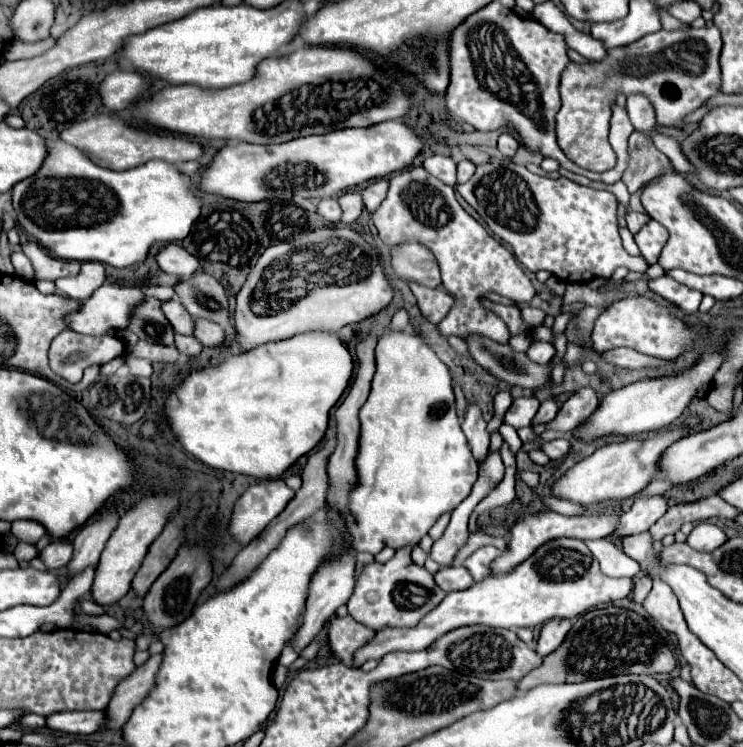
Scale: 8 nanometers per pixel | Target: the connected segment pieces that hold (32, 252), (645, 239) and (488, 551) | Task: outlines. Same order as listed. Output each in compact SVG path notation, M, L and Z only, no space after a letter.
M33 239L23 245L23 253L31 259L35 269L35 281L37 279L49 279L55 281L59 277L71 277L79 273L77 261L61 261L51 257L45 249L41 249Z
M653 219L635 235L635 241L641 249L641 255L649 261L649 265L657 263L659 253L661 253L663 245L667 243L667 237L669 237L667 229L661 223L653 221Z
M487 545L487 547L477 549L473 555L469 555L465 559L465 567L469 569L469 573L473 575L475 581L481 581L491 575L491 565L497 557L501 557L501 551L493 545Z

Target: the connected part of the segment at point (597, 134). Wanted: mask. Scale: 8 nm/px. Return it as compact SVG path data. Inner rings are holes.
M715 25L703 29L657 31L637 39L629 47L607 51L607 57L597 63L575 63L561 73L561 109L557 111L557 141L563 153L583 169L607 171L615 167L615 151L607 141L611 105L617 93L645 95L655 107L657 123L677 125L687 113L699 109L709 97L719 93L721 69L721 33ZM689 35L689 41L687 41Z

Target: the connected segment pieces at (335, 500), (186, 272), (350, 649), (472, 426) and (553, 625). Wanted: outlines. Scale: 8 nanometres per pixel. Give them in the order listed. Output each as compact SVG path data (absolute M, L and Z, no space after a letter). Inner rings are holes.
M367 335L365 339L359 341L359 345L355 347L355 355L357 355L357 371L355 377L351 381L351 387L347 389L347 395L343 399L343 403L339 405L339 409L335 411L335 421L337 421L337 443L335 443L335 451L329 457L327 463L327 475L331 481L329 487L329 503L333 503L335 509L345 509L347 497L349 497L349 489L355 483L355 469L353 469L353 459L357 453L357 439L359 439L359 409L361 405L367 401L369 389L371 389L371 379L375 375L375 345L377 345L377 337L375 335Z
M169 243L163 249L159 249L159 253L157 253L155 259L157 259L159 267L165 273L177 275L177 277L189 277L189 275L193 275L199 269L197 257L193 257L191 253L187 253L177 243Z
M351 615L333 617L329 623L329 643L341 663L353 667L353 653L375 635L373 629L357 623Z
M469 405L469 411L463 419L461 431L467 437L467 443L471 447L473 457L479 461L479 465L485 461L489 453L490 435L487 433L487 422L483 421L481 411L477 405Z
M553 619L553 621L547 621L543 625L541 635L539 635L539 641L537 641L537 653L541 657L545 657L551 651L555 651L563 643L565 635L569 633L569 629L571 629L569 619Z

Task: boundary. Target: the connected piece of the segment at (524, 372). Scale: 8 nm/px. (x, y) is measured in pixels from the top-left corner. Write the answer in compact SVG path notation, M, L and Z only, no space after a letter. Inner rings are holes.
M471 337L467 339L469 349L473 353L473 359L493 373L495 377L519 385L523 389L535 389L541 387L549 379L549 367L537 365L527 359L525 353L511 351L509 345L499 345L495 341L487 341L483 337ZM475 343L481 343L479 347Z

